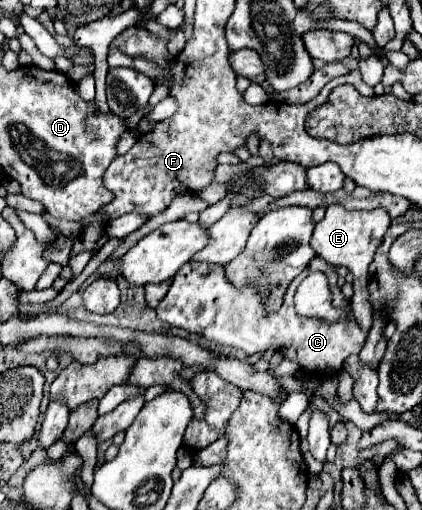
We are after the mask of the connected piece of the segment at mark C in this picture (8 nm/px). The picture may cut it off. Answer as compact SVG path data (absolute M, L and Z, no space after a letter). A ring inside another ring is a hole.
M315 256L309 262L309 268L305 268L287 288L283 306L275 314L265 314L263 308L259 308L261 302L257 298L257 292L249 288L237 290L233 284L227 282L223 276L223 266L215 264L201 264L201 262L187 262L179 272L173 276L173 282L169 286L169 292L165 294L165 300L159 302L155 308L161 322L167 322L171 326L183 328L187 332L195 332L205 336L211 342L227 342L223 346L233 346L247 350L247 354L265 352L267 348L275 346L279 352L285 354L285 358L299 362L299 366L309 374L337 374L343 368L343 362L351 354L359 354L367 334L359 328L354 316L351 316L350 300L343 296L341 288L337 286L337 272L335 266L327 264L323 258ZM311 272L323 272L329 278L329 288L333 294L333 306L345 308L347 314L339 318L337 322L327 322L321 318L307 318L297 316L293 308L293 294L297 286L305 280Z

